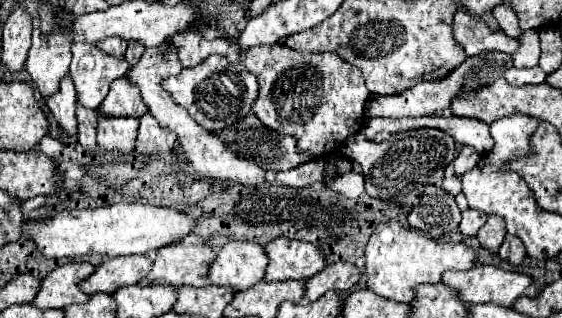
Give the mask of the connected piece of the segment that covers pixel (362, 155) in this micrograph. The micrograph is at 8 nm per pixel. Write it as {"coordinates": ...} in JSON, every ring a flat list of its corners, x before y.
{"coordinates":[[415,129,399,135,391,135,391,139,383,143,373,143,365,139,363,133,351,135,341,147,341,153,351,161,359,161,365,175,365,191,377,199,389,199,397,203,415,203,427,185,437,185,443,179,447,169,445,161,453,161,455,173,463,175,473,169,479,161,479,153,473,147,463,147,455,157,455,141,439,129]]}

